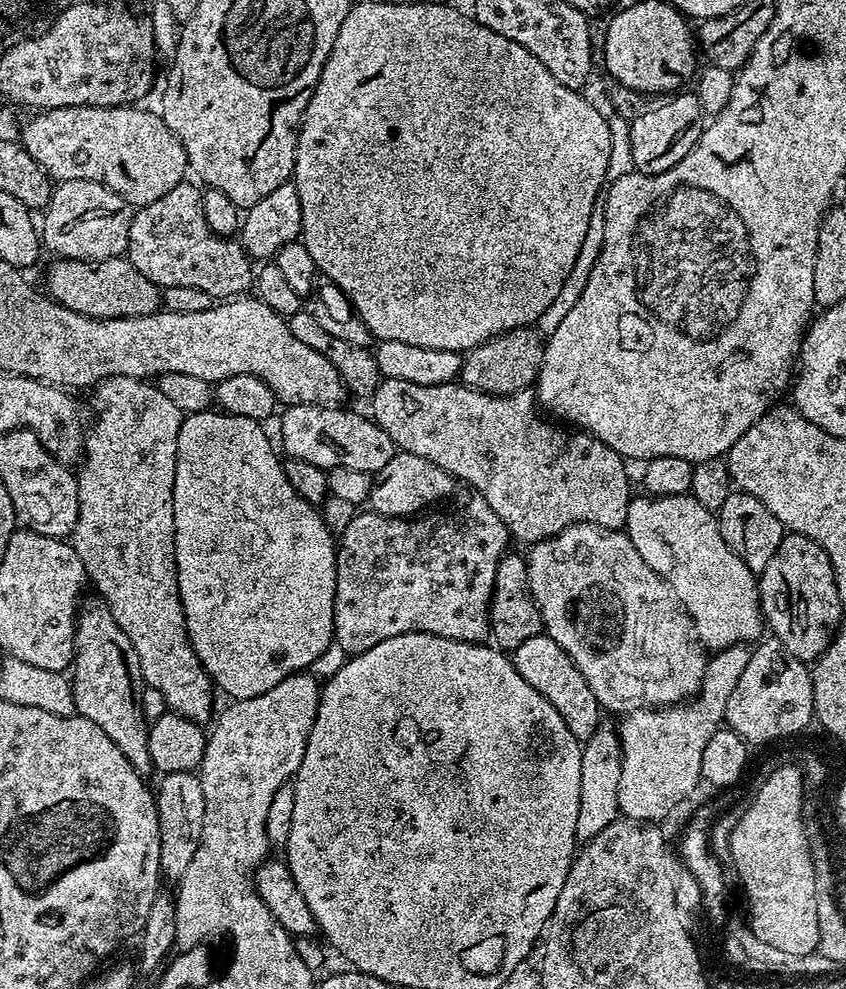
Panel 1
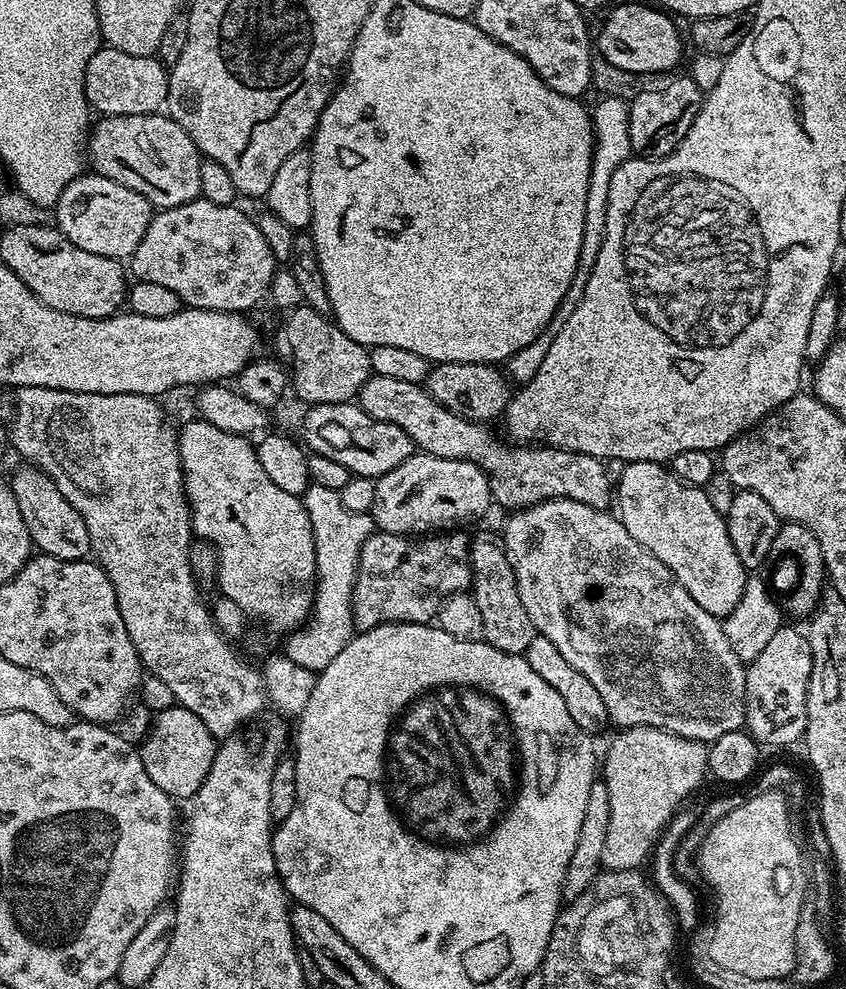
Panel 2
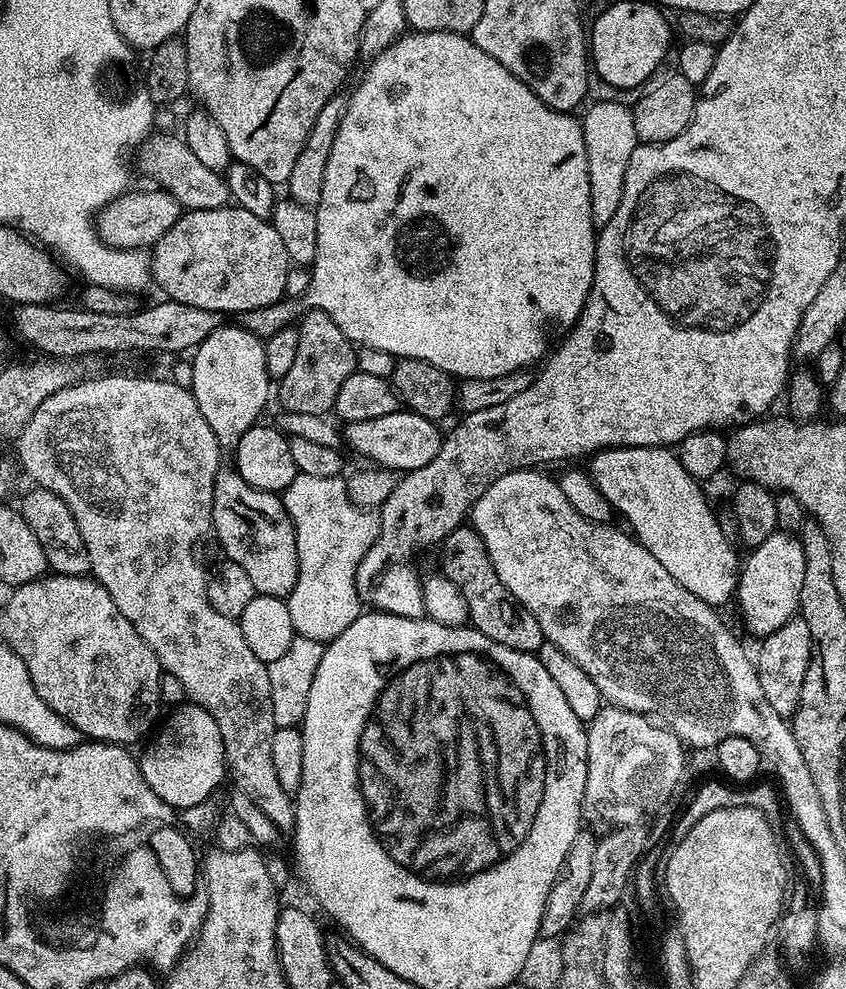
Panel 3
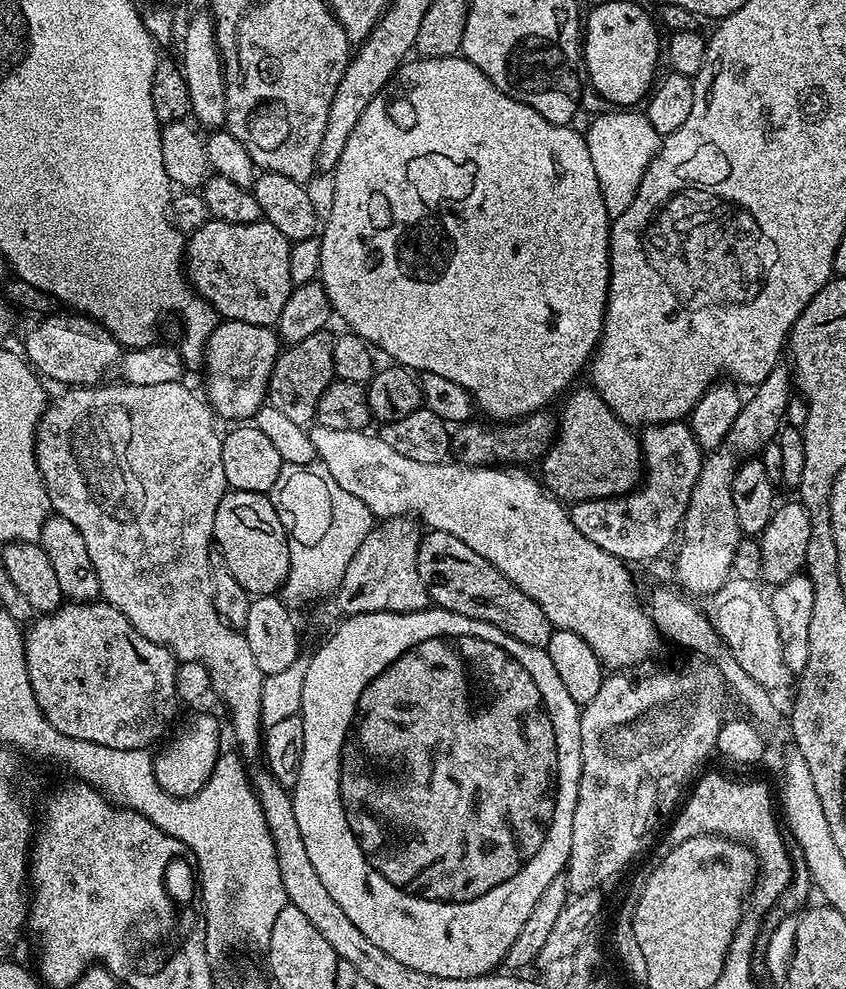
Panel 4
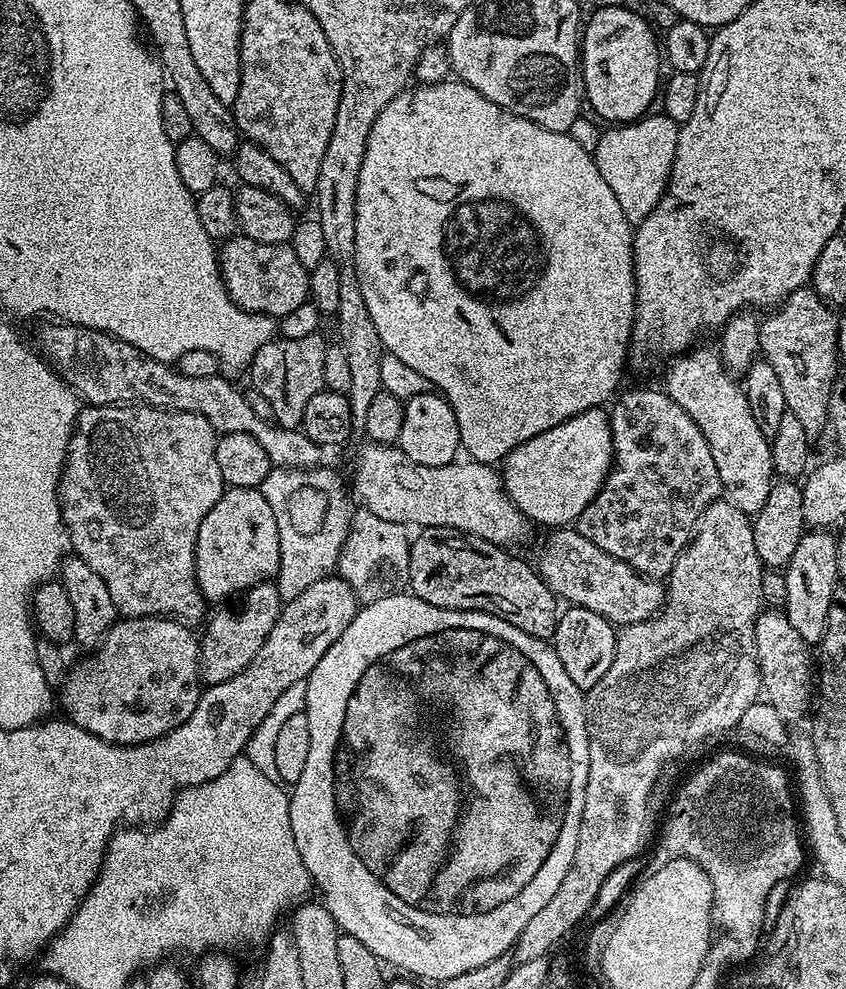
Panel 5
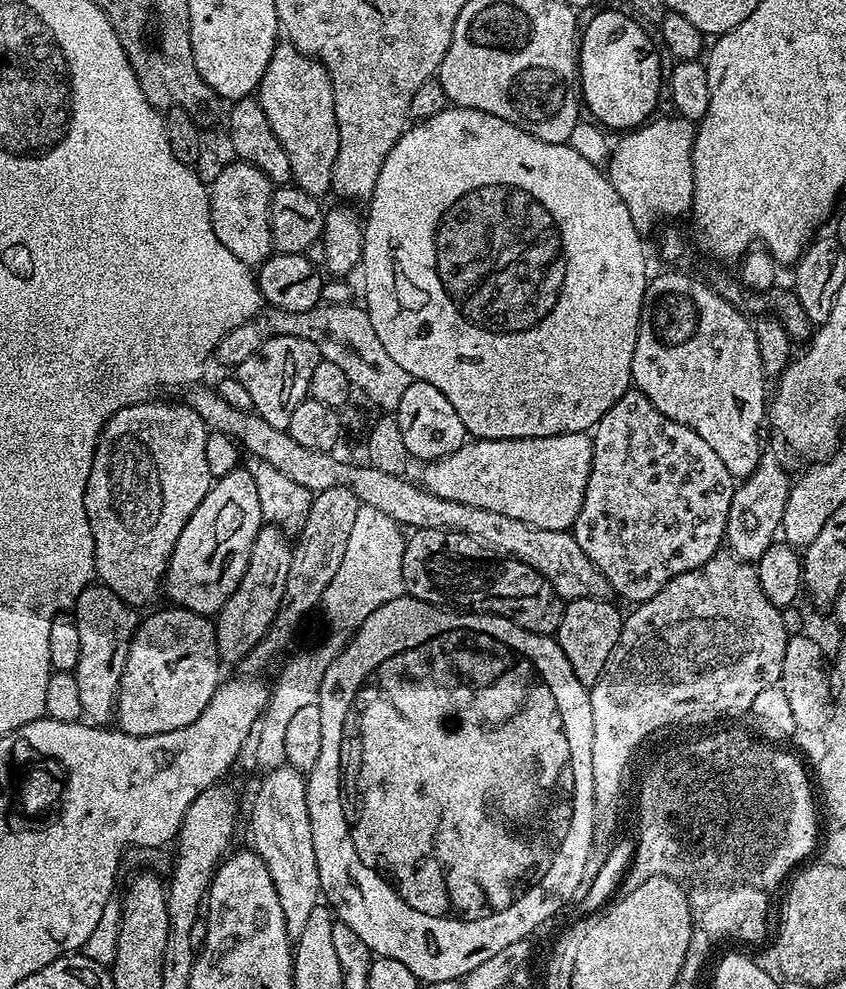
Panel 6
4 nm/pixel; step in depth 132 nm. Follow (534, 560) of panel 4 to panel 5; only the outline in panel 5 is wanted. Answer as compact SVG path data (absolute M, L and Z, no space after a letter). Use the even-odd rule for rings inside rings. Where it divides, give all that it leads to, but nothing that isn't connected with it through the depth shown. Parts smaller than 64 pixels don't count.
M371 442L365 445L352 472L352 484L356 487L355 499L360 499L359 503L378 518L405 526L420 524L416 526L421 529L455 528L501 546L520 544L527 538L530 521L508 496L501 473L493 465L453 462L446 466L418 466L398 446Z

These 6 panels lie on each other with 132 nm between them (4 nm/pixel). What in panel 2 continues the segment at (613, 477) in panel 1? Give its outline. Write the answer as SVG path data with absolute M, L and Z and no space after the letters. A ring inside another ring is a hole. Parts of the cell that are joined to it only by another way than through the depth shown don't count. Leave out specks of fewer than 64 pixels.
M373 374L362 386L358 403L370 418L378 418L382 422L390 422L401 430L410 434L413 445L419 451L428 452L438 458L454 458L455 460L469 460L480 467L488 475L488 485L492 491L493 501L497 505L508 508L507 510L519 510L529 508L531 504L541 504L543 500L577 500L586 506L607 509L610 504L610 480L608 484L608 472L605 461L597 456L582 454L581 452L567 452L565 448L553 448L551 446L513 446L511 443L499 444L496 436L491 432L489 425L484 422L467 420L442 406L421 385L402 382L399 378L382 378Z

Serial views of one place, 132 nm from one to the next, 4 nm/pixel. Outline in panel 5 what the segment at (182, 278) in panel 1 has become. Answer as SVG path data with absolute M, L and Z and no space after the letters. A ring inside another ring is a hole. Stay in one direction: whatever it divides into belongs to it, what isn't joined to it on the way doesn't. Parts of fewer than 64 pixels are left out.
M237 234L223 241L218 252L220 273L230 298L244 312L281 318L310 300L308 294L309 269L298 262L288 244L254 242L254 238Z

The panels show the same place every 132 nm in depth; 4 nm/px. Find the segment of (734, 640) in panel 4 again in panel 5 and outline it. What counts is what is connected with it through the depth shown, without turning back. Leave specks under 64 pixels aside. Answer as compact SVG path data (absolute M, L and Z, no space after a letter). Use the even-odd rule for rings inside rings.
M779 609L761 611L756 620L756 645L760 647L761 689L782 720L795 724L805 716L810 700L814 698L814 664L810 662L810 646Z

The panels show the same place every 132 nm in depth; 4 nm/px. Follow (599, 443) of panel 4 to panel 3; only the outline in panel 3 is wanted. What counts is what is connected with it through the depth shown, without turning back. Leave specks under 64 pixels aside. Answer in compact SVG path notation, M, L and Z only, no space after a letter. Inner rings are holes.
M671 447L602 448L588 462L586 471L597 490L610 501L619 515L621 512L628 519L627 527L631 535L646 550L650 550L650 554L654 554L654 558L658 558L658 562L662 562L666 570L670 570L670 578L674 578L674 582L690 590L690 594L702 598L702 602L713 606L721 606L720 604L735 597L736 584L740 581L741 557L736 557L737 549L730 542L726 542L722 535L714 510L708 507L710 502L701 481L683 468L677 453Z

